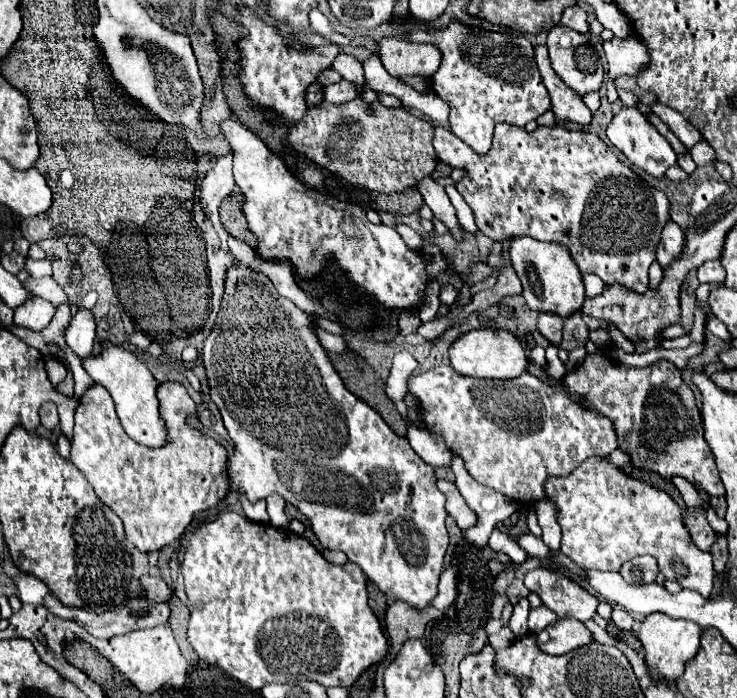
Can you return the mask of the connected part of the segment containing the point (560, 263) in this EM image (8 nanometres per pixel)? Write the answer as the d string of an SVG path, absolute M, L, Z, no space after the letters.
M518 237L510 241L510 257L512 267L522 281L522 295L530 309L540 313L554 313L562 319L582 309L582 303L586 299L582 275L576 263L572 263L572 257L568 255L568 249L564 245L536 241L532 237Z

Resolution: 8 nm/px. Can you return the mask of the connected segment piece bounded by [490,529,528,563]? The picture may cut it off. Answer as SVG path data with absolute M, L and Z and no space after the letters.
M494 529L492 535L490 535L490 547L492 547L494 551L506 553L514 563L522 563L522 561L526 561L526 557L528 557L526 551L520 549L520 547L514 543L514 539L510 539L506 533L500 533L498 529Z

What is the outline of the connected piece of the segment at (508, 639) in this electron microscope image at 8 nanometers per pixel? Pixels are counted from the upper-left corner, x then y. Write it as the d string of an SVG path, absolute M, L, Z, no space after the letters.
M500 629L498 633L490 635L490 637L488 637L488 643L490 643L492 647L496 647L496 651L508 647L508 645L512 643L512 633L510 633L510 629Z

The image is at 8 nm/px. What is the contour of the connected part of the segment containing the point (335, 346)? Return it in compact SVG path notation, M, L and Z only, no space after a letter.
M316 327L316 337L320 339L320 343L324 345L324 349L330 349L330 351L336 351L336 353L342 353L346 349L346 343L340 335L332 335L328 333L326 329L320 329Z

